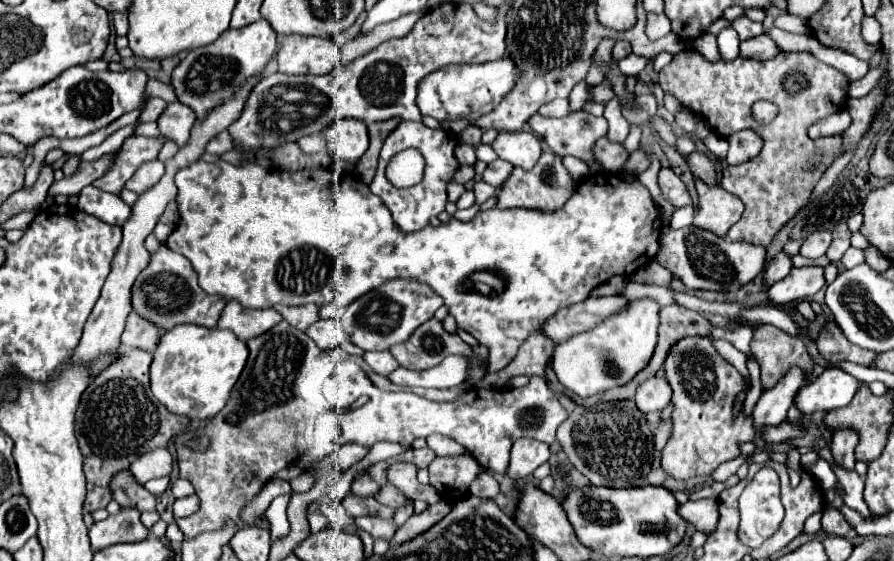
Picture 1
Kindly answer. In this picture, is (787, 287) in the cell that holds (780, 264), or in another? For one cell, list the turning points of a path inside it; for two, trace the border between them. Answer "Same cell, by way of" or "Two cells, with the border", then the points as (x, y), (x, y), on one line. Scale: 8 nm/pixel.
Two cells, with the border (769, 289), (776, 282), (785, 278), (793, 267)

